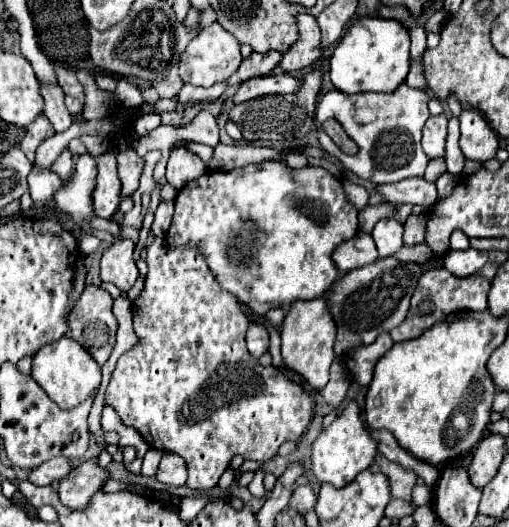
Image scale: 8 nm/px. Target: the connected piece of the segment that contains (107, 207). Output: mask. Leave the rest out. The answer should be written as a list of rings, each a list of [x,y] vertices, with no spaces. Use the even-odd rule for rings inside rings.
[[[105,152],[95,158],[95,164],[97,164],[97,176],[95,176],[95,190],[91,194],[93,210],[95,216],[99,218],[111,218],[121,200],[121,182],[117,176],[115,154]]]

